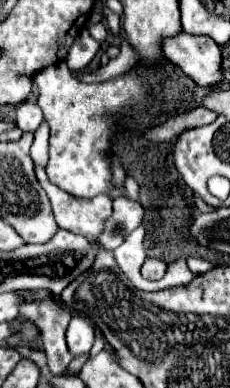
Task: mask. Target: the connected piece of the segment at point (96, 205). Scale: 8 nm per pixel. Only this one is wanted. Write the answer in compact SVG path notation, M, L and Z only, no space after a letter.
M34 165L38 183L46 191L54 217L60 229L78 233L78 235L88 235L90 239L102 233L104 221L112 215L112 199L108 195L100 195L94 199L76 199L68 193L62 193L56 185L52 185L46 177L46 171L40 165Z

